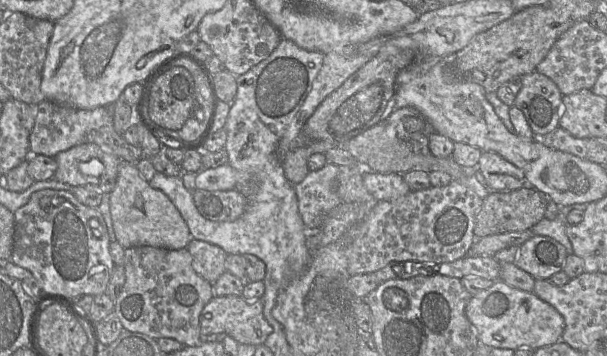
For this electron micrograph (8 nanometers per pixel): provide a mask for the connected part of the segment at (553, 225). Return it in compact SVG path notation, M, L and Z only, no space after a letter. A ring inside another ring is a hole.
M577 203L568 206L559 206L559 212L555 219L549 220L544 217L530 230L534 235L548 236L562 244L568 254L574 254L572 244L566 234L566 227L569 224L567 215L572 210L585 211L589 203Z

